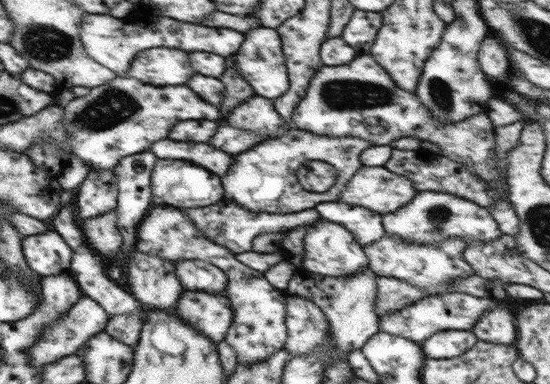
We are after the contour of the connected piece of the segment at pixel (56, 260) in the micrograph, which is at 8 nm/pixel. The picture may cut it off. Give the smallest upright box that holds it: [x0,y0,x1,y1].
[21,232,73,278]

